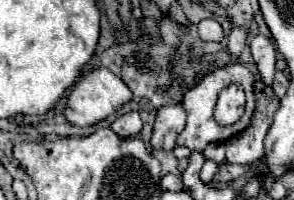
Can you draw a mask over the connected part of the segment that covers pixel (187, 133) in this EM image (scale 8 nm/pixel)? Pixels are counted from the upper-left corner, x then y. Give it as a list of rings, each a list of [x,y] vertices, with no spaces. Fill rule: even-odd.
[[[229,64],[229,66],[223,66],[223,68],[217,68],[215,72],[207,74],[195,88],[191,88],[187,94],[185,94],[185,100],[183,100],[183,108],[187,112],[187,124],[183,128],[183,132],[179,134],[177,138],[177,144],[179,146],[187,146],[191,152],[201,152],[207,144],[211,142],[225,142],[229,140],[231,136],[243,132],[253,116],[253,110],[255,110],[255,94],[253,94],[253,82],[255,82],[255,74],[245,66],[245,64]],[[231,82],[237,82],[245,88],[245,94],[247,94],[247,108],[245,108],[245,116],[233,124],[233,126],[219,126],[215,120],[213,120],[213,108],[215,108],[215,102],[217,102],[217,96],[219,92],[231,84]]]

